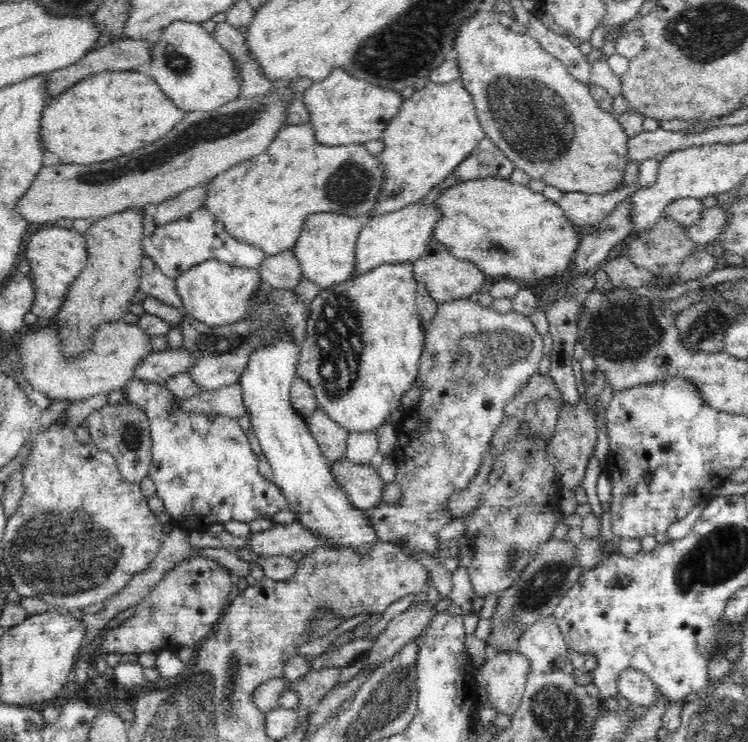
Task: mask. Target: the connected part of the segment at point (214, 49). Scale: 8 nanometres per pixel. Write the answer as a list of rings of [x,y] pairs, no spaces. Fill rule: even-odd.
[[[176,20],[163,28],[162,39],[152,48],[150,64],[150,76],[185,113],[210,112],[240,96],[242,77],[229,52],[195,22]]]

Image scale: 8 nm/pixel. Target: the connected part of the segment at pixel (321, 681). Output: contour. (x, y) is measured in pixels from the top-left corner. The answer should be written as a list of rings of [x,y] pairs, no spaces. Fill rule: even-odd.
[[[338,667],[311,670],[300,682],[288,682],[288,690],[294,690],[299,695],[296,708],[299,726],[307,719],[310,708],[318,705],[323,696],[338,684],[340,673]]]

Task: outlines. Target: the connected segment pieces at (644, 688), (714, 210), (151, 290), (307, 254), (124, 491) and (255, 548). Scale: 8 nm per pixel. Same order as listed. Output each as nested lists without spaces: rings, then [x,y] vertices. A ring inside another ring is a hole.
[[[626,670],[616,679],[618,694],[634,705],[647,710],[658,702],[658,687],[646,674],[636,670]]]
[[[715,206],[706,209],[696,224],[686,227],[686,233],[692,241],[699,243],[700,246],[705,246],[720,238],[720,234],[726,228],[728,218],[730,218],[730,213],[722,207]]]
[[[143,253],[141,260],[141,278],[139,290],[142,290],[148,297],[160,300],[168,306],[180,308],[183,306],[182,299],[176,291],[176,281],[166,276],[158,265]]]
[[[335,212],[308,214],[300,238],[296,240],[296,246],[291,249],[300,261],[303,275],[321,289],[346,282],[348,278],[355,278],[358,275],[356,274],[356,242],[363,224],[367,221],[368,219],[362,216],[352,218]]]
[[[50,426],[46,431],[37,431],[31,437],[31,456],[27,457],[22,473],[22,485],[24,485],[24,494],[22,494],[22,504],[16,510],[15,514],[8,519],[5,529],[2,546],[1,560],[6,564],[9,578],[14,590],[22,597],[37,596],[43,600],[50,608],[67,610],[71,608],[83,609],[85,606],[92,606],[98,602],[104,603],[115,594],[118,594],[132,580],[135,573],[141,573],[158,556],[158,550],[166,542],[167,535],[164,533],[162,522],[158,521],[155,512],[150,509],[148,499],[142,493],[139,483],[128,482],[122,473],[120,473],[118,464],[112,454],[99,450],[93,443],[80,444],[74,430],[70,428],[58,429]]]
[[[297,521],[290,525],[275,525],[260,534],[251,534],[245,547],[258,556],[291,557],[298,551],[311,551],[321,547],[324,542],[318,535],[308,531]]]

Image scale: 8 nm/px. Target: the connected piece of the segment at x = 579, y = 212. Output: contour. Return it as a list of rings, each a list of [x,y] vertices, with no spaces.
[[[639,183],[623,186],[615,192],[604,195],[588,195],[585,193],[566,192],[559,200],[568,221],[582,230],[589,226],[598,226],[624,199],[634,195],[641,187]]]

